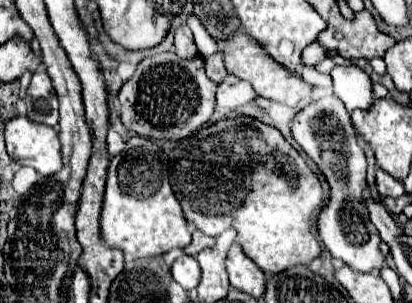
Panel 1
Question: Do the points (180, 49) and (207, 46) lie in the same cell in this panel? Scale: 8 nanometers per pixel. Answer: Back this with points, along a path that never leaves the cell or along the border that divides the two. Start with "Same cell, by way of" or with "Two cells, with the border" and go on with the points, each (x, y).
Two cells, with the border (187, 24), (191, 28), (191, 31), (193, 32), (194, 40), (197, 44), (201, 57)

